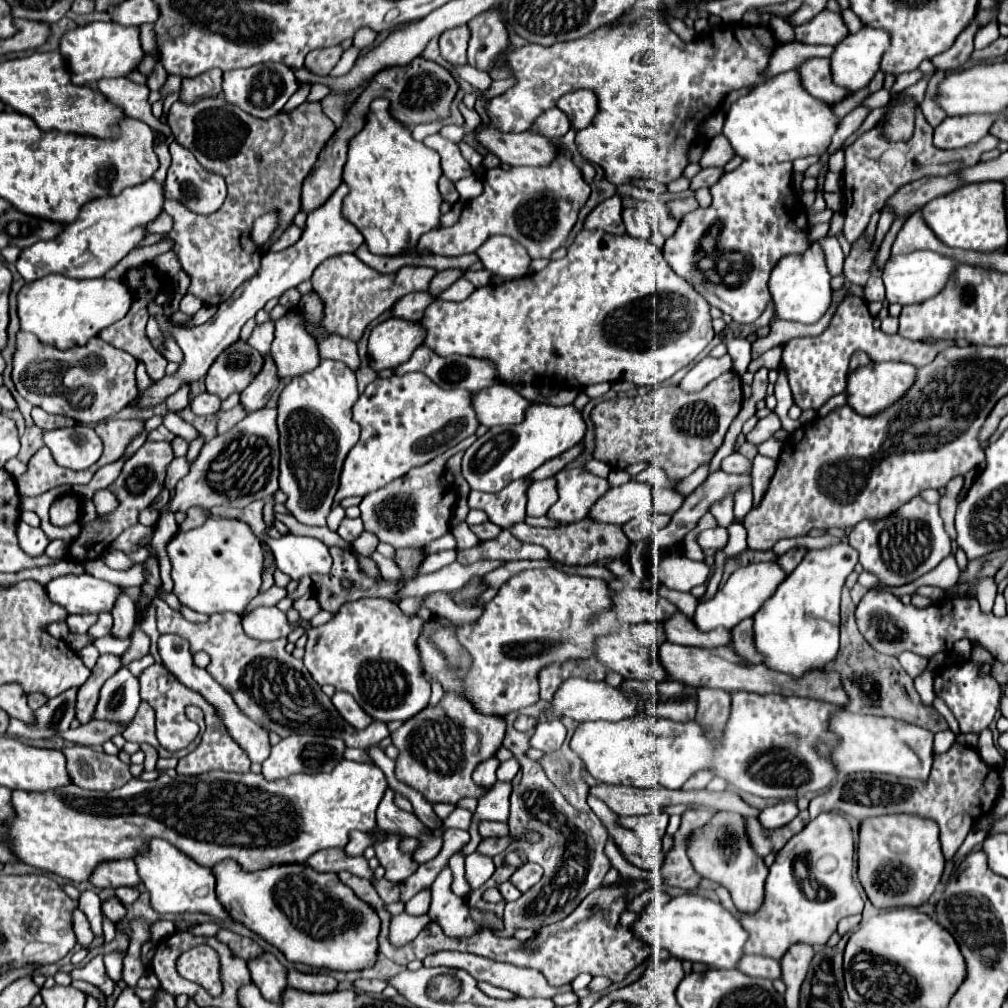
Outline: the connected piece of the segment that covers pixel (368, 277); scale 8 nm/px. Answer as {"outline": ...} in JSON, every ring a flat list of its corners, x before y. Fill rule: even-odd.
{"outline":[[338,254,334,258,328,258,312,274,314,292,318,294,320,302,324,304,324,318,320,320,320,324,310,324,304,318,306,330,316,340,338,334,342,338,358,342,362,338,366,326,374,318,378,318,382,312,390,310,398,302,398,298,402,298,410,292,428,290,428,284,434,274,436,274,436,270,412,268,412,266,406,266,406,268,398,270,396,274,380,274,380,272,372,270,370,266,366,266,362,260,358,260,354,254]]}

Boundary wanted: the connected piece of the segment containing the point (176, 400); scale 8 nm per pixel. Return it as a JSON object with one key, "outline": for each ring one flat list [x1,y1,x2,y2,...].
{"outline":[[182,386,176,394,172,394,168,400,166,400,166,408,168,412,180,412,188,406,188,392,190,388,188,386]]}

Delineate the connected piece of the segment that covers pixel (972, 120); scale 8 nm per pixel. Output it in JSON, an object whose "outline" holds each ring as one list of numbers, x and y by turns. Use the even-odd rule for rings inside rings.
{"outline":[[996,114,948,116,938,128,934,128,934,146,940,150,952,150,974,144,988,134,996,118]]}

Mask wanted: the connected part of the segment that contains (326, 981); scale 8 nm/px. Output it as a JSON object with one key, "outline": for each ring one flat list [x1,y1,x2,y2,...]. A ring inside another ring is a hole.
{"outline":[[288,968,286,978,292,988,308,990,308,992,332,992,338,986,338,980,328,974,304,974,298,972,296,968]]}

